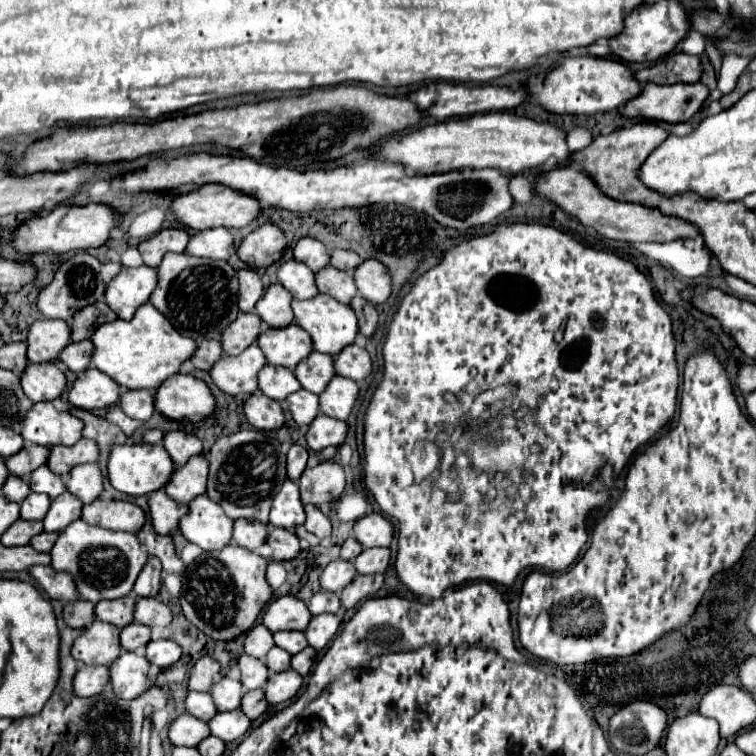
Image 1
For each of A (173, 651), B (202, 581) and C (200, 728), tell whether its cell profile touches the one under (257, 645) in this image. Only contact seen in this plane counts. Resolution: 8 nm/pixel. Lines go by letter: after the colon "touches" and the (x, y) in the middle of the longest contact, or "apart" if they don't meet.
A: apart
B: touches (252, 626)
C: apart

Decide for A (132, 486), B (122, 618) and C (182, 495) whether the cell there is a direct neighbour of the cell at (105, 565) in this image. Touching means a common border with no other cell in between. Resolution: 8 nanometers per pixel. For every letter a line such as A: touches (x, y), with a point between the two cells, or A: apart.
A: apart
B: touches (114, 598)
C: apart

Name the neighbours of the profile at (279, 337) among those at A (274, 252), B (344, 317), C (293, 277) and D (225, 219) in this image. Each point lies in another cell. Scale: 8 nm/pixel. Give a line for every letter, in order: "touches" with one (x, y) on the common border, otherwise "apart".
A: apart
B: touches (307, 332)
C: apart
D: apart

